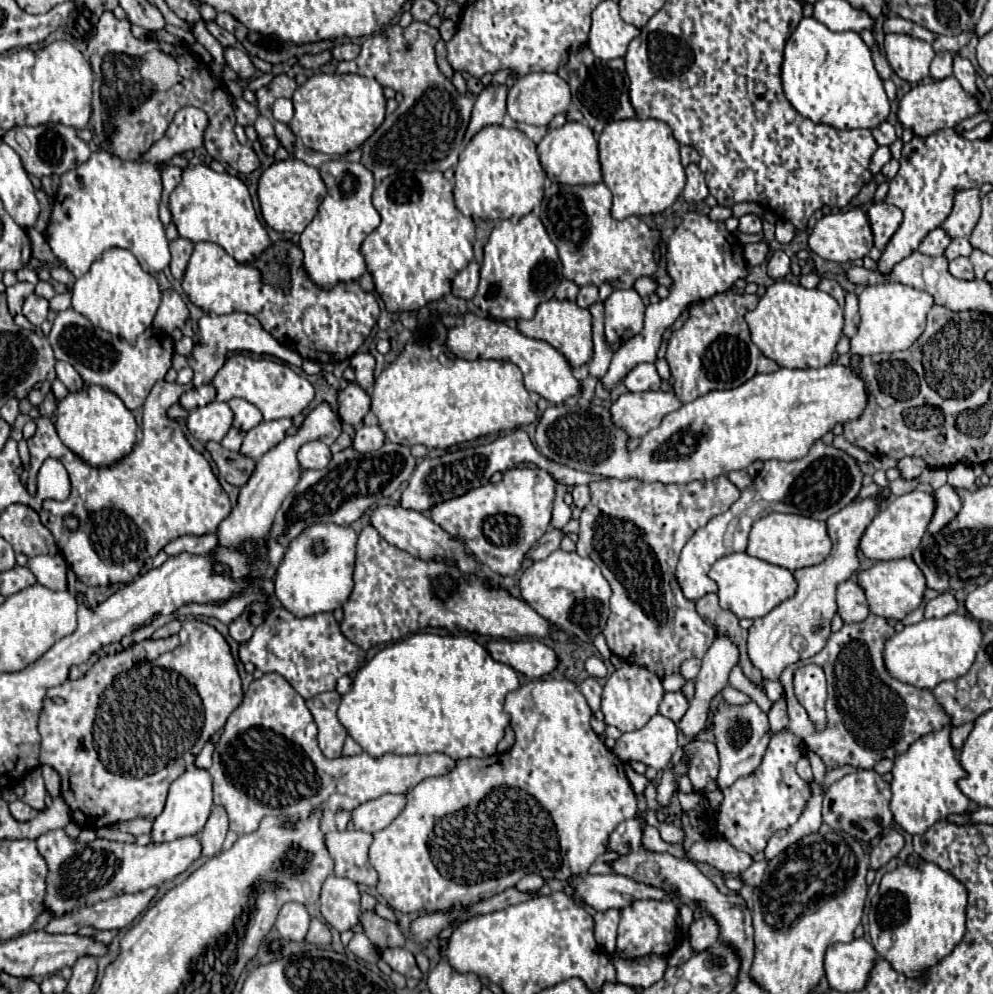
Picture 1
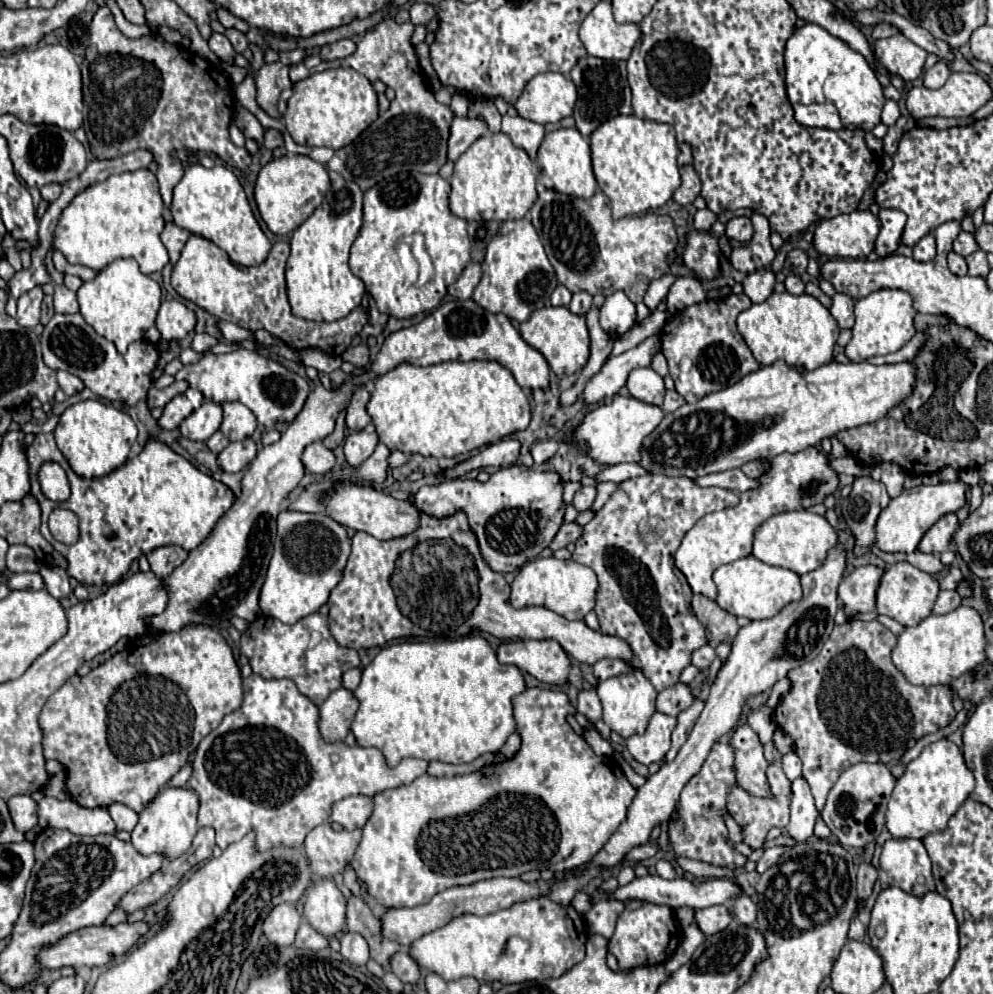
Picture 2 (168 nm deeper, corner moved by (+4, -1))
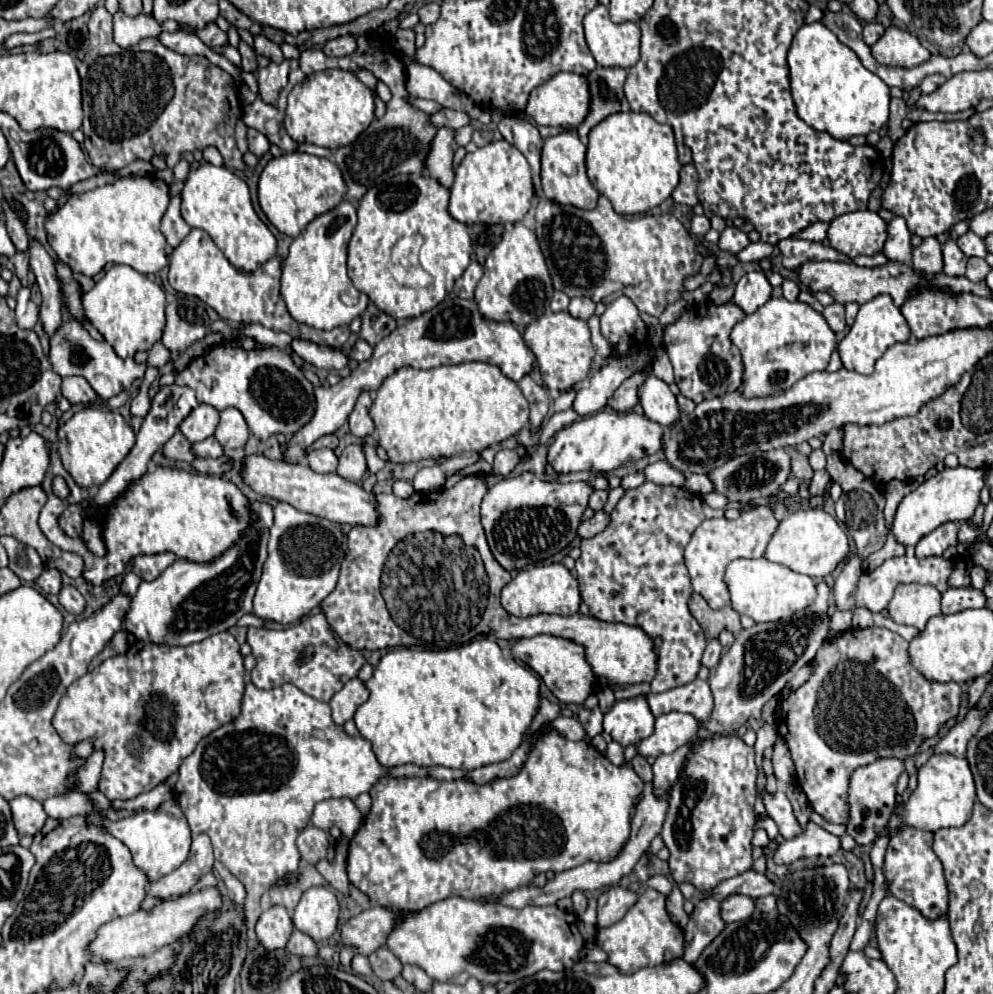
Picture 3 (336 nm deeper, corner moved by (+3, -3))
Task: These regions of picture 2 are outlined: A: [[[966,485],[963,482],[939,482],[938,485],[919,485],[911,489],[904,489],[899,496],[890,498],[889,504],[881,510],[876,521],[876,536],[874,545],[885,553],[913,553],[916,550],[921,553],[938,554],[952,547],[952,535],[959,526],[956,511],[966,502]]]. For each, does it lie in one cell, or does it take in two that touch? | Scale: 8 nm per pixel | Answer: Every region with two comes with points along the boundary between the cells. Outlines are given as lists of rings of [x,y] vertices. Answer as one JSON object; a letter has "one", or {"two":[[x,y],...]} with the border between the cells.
{"A":{"two":[[954,513],[947,512],[943,514],[922,535],[918,542],[918,549]]}}

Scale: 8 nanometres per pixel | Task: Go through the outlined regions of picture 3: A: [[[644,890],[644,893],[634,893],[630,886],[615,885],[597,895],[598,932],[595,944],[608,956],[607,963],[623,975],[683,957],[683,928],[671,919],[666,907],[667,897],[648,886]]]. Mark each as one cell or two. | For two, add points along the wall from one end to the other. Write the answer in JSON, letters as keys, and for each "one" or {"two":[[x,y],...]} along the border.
{"A":{"two":[[639,893],[635,903],[617,921],[608,926],[600,926],[598,928]]}}

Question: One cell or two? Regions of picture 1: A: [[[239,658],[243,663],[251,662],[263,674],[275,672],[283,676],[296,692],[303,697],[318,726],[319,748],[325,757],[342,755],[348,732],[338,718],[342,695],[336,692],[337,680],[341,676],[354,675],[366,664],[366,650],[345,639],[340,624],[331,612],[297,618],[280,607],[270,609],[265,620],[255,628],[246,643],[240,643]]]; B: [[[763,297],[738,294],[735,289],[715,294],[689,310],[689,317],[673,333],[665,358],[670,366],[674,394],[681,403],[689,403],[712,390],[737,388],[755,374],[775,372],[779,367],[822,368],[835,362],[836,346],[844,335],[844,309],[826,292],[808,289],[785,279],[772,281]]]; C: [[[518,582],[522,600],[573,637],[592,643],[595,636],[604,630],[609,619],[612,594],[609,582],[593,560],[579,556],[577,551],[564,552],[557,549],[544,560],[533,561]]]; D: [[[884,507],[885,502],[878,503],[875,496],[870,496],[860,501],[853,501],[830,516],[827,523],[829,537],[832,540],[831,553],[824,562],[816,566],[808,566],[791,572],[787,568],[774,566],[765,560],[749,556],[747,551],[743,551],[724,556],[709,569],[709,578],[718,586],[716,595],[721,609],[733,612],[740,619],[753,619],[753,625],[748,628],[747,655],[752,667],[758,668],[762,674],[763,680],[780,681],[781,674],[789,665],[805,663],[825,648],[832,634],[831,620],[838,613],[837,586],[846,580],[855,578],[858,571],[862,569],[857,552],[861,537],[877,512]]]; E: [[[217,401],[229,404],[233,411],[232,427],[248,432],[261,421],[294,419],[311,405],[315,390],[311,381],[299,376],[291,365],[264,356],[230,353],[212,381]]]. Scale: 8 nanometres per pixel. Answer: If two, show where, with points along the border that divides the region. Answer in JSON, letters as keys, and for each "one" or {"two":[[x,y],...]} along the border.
{"A":{"two":[[335,691],[323,691],[306,701]]},"B":{"two":[[760,296],[754,308],[750,309],[743,319],[752,343],[780,366]]},"C":"one","D":{"two":[[793,572],[792,574],[797,585],[794,593],[775,605],[767,613],[753,619]]},"E":{"two":[[226,403],[233,397],[242,397],[260,411],[263,420]]}}

